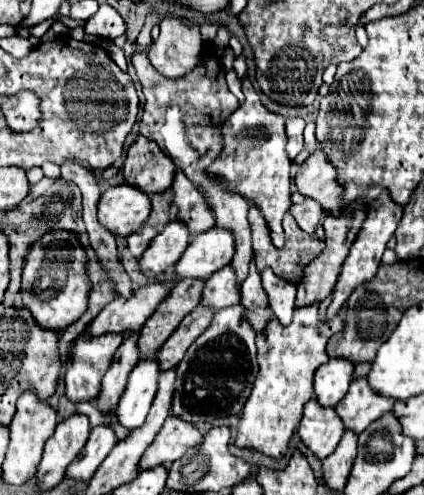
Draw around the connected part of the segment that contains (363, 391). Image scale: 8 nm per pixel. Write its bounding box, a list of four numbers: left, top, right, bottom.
[335,379,395,435]

